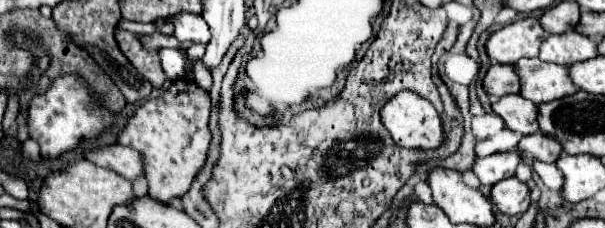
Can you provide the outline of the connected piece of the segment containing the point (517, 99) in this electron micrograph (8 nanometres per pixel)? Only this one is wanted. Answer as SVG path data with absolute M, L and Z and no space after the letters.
M506 95L492 105L494 113L498 113L506 127L518 131L522 135L538 133L538 105L524 99L522 95Z

